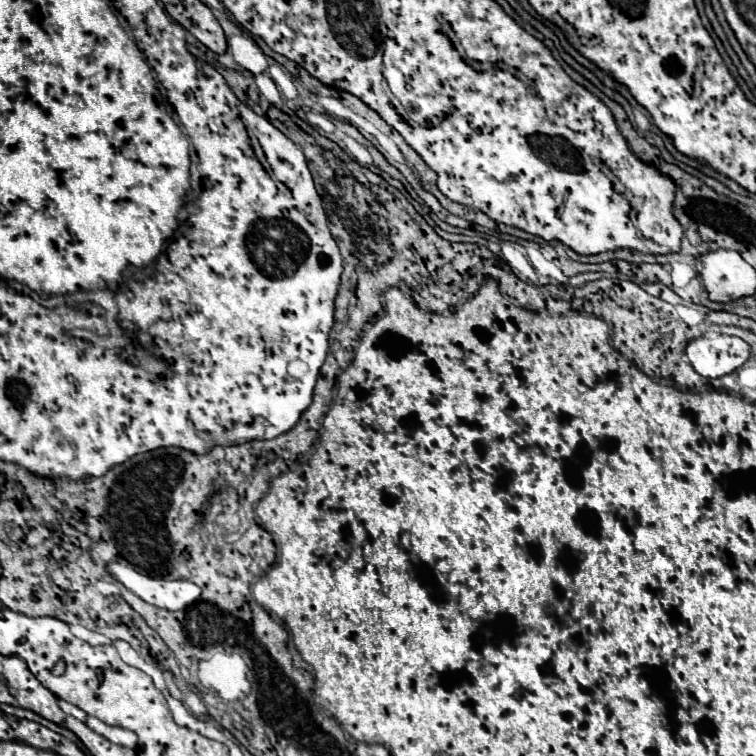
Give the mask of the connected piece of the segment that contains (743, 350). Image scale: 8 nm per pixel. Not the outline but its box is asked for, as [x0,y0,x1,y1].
[686,336,750,378]

